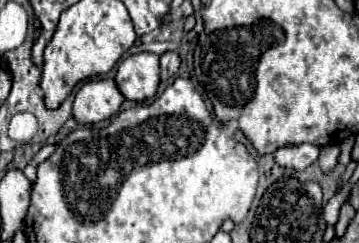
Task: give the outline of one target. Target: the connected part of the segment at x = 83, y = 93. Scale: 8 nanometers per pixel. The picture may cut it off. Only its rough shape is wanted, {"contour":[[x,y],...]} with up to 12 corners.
{"contour":[[114,79],[88,81],[74,99],[74,119],[92,125],[118,113]]}

